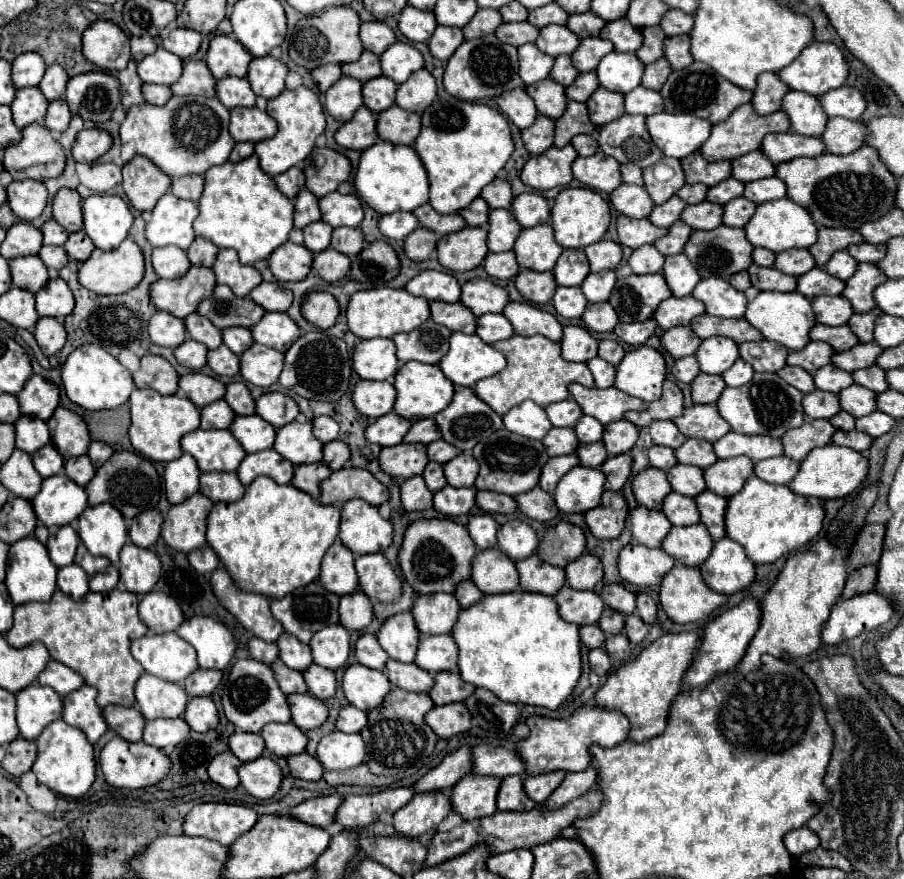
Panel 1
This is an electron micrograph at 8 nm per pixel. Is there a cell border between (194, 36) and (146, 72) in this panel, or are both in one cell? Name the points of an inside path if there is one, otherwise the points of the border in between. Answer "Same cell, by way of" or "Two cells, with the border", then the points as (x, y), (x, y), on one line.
Two cells, with the border (160, 45), (166, 51), (169, 51), (170, 53), (177, 55), (181, 60), (183, 60), (183, 62)

